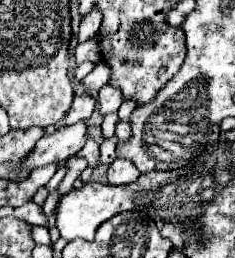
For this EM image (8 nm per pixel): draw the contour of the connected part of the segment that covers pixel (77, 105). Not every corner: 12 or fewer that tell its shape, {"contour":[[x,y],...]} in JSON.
{"contour":[[88,93],[76,95],[66,125],[90,119],[96,99]]}

